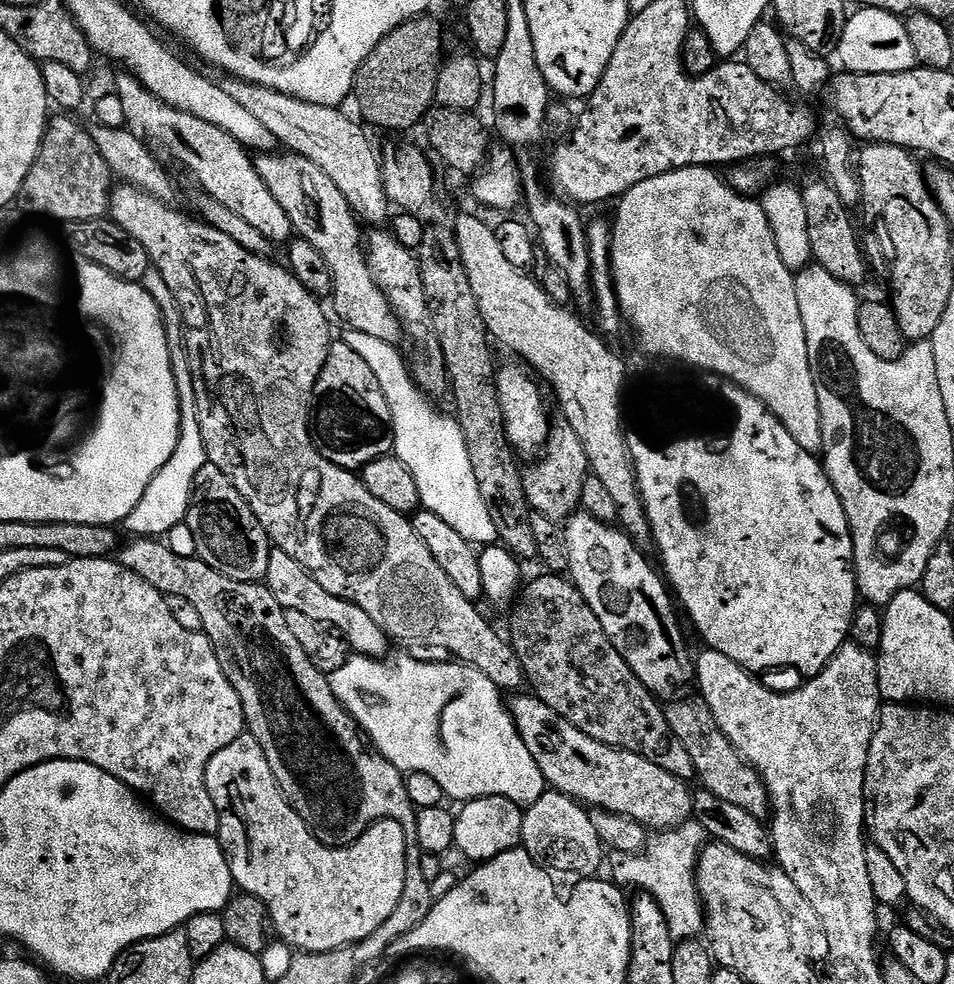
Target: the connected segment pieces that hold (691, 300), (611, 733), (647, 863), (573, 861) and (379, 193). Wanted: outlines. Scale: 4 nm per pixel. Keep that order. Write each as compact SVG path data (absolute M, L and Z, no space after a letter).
M715 167L683 168L662 174L658 178L646 178L646 182L638 182L628 193L620 197L616 208L616 224L611 225L612 233L612 283L616 285L616 297L620 303L623 319L636 330L640 344L652 356L662 356L666 360L677 360L677 365L699 370L704 374L723 376L731 380L739 388L745 388L750 395L765 404L794 434L798 446L813 454L819 453L824 446L824 431L820 421L818 406L818 390L816 379L810 370L810 358L806 346L806 332L802 326L802 314L798 310L796 294L796 276L782 262L778 254L778 246L774 246L774 234L770 230L770 222L764 213L764 205L759 199L744 197L733 190L731 183L719 176Z
M543 575L521 589L510 612L510 643L523 667L527 683L533 686L533 693L546 706L550 706L572 726L589 734L595 741L610 745L611 748L636 753L666 770L668 774L674 774L679 780L693 781L696 771L690 761L690 754L680 740L672 735L665 709L652 692L642 686L641 680L610 642L597 615L590 610L581 592L561 575Z
M689 820L684 824L680 824L674 829L665 829L664 831L655 833L648 841L644 855L630 856L624 851L611 851L608 856L608 868L610 864L611 879L621 887L632 886L634 888L644 888L647 895L654 897L658 902L658 906L662 910L662 914L666 918L666 926L670 930L673 941L683 942L700 935L706 928L706 917L702 911L700 902L700 892L696 888L696 865L700 858L700 853L705 844L709 843L710 837L708 831L701 823L695 820Z
M555 790L545 791L535 805L527 807L521 845L536 865L557 875L595 877L606 856L591 813L582 804Z
M244 78L232 79L236 80L225 79L223 81L226 94L230 94L230 98L235 98L245 110L250 110L250 114L254 114L254 118L258 118L258 122L262 122L262 126L266 126L266 130L270 130L270 134L274 134L277 145L285 144L288 147L285 149L289 153L314 162L314 166L318 166L318 170L322 170L322 174L326 174L326 178L330 178L330 182L334 182L334 186L338 186L338 190L342 190L347 204L365 225L383 225L380 223L388 216L390 201L385 194L383 167L379 155L376 156L365 132L344 113L344 110L323 108L317 104L302 102L298 98L275 92L273 88L265 88L263 84L253 84Z

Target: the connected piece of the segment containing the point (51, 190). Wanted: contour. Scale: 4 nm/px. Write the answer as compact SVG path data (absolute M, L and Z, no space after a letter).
M56 114L48 121L44 138L40 141L40 153L34 166L28 171L24 184L20 187L19 203L24 203L28 212L36 216L45 216L48 220L65 220L65 225L79 224L82 220L102 220L109 215L110 201L114 187L112 168L102 158L102 150L94 146L94 140L87 127L75 124L71 115Z

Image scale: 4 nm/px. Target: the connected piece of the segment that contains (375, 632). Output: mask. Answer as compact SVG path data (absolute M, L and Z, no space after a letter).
M279 550L269 551L266 585L285 610L301 612L306 614L306 618L314 618L314 622L324 625L333 633L341 632L348 639L348 644L352 647L351 651L355 655L377 658L389 655L387 652L388 648L390 649L390 641L388 635L378 626L378 622L374 622L374 618L370 618L366 610L354 606L354 602L346 602L346 598L338 598L330 594L330 590L322 590L322 586L318 586L311 572L307 572L302 565L294 562L290 554Z

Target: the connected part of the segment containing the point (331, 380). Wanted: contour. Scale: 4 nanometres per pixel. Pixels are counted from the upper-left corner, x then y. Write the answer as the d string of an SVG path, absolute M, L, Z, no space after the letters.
M342 342L333 343L312 391L310 408L312 404L315 451L334 466L363 470L370 462L393 451L389 433L380 432L380 420L368 405L367 392L373 391L375 383L374 374L370 366L366 366L362 354L354 354L354 350Z

